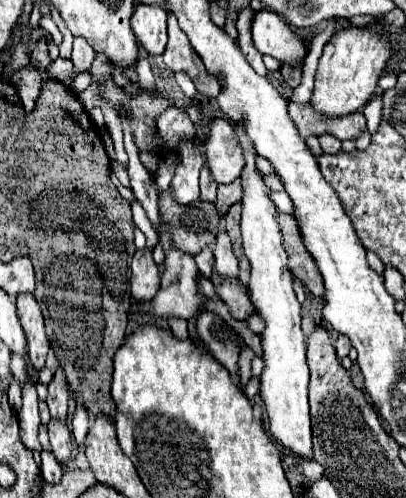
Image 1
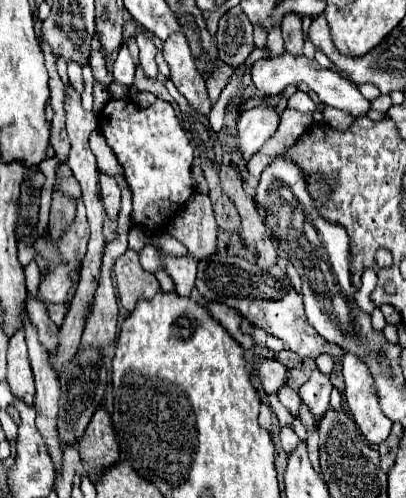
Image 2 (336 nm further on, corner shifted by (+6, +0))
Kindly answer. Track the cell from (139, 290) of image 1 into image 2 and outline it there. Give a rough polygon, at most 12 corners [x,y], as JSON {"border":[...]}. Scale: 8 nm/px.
{"border":[[128,249],[116,259],[118,297],[132,311],[140,297],[160,291],[156,277],[142,269]]}

